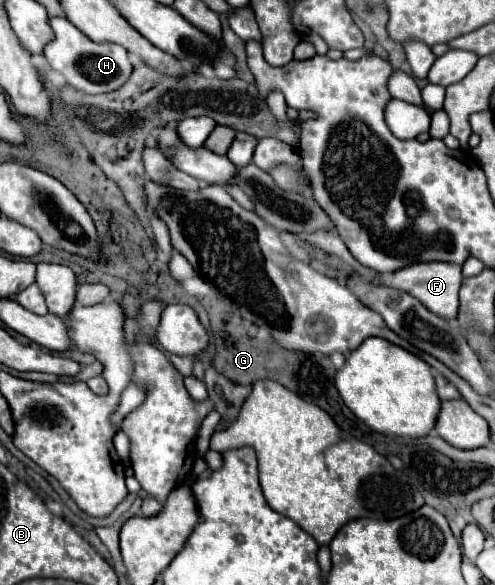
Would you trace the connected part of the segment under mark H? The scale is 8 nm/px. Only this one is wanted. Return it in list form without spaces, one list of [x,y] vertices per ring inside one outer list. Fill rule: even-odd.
[[[56,17],[50,19],[50,27],[54,29],[54,41],[52,45],[46,45],[44,55],[50,63],[52,69],[60,71],[62,77],[70,87],[76,91],[82,91],[86,95],[98,95],[98,93],[108,93],[114,89],[120,89],[132,73],[132,63],[128,59],[126,49],[120,45],[100,45],[90,41],[82,31],[78,31],[68,19]]]

